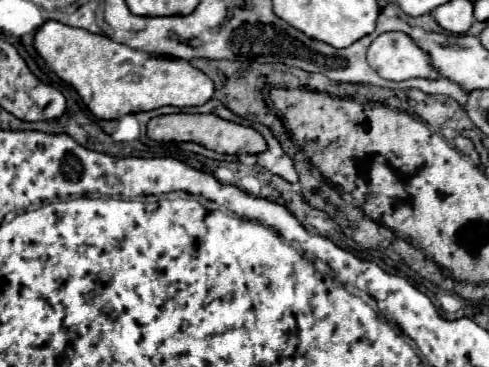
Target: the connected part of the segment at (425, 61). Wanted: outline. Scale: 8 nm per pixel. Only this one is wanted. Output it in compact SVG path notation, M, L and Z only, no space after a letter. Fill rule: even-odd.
M385 32L373 40L367 52L369 66L385 80L401 82L409 78L439 80L431 56L419 48L405 32Z

